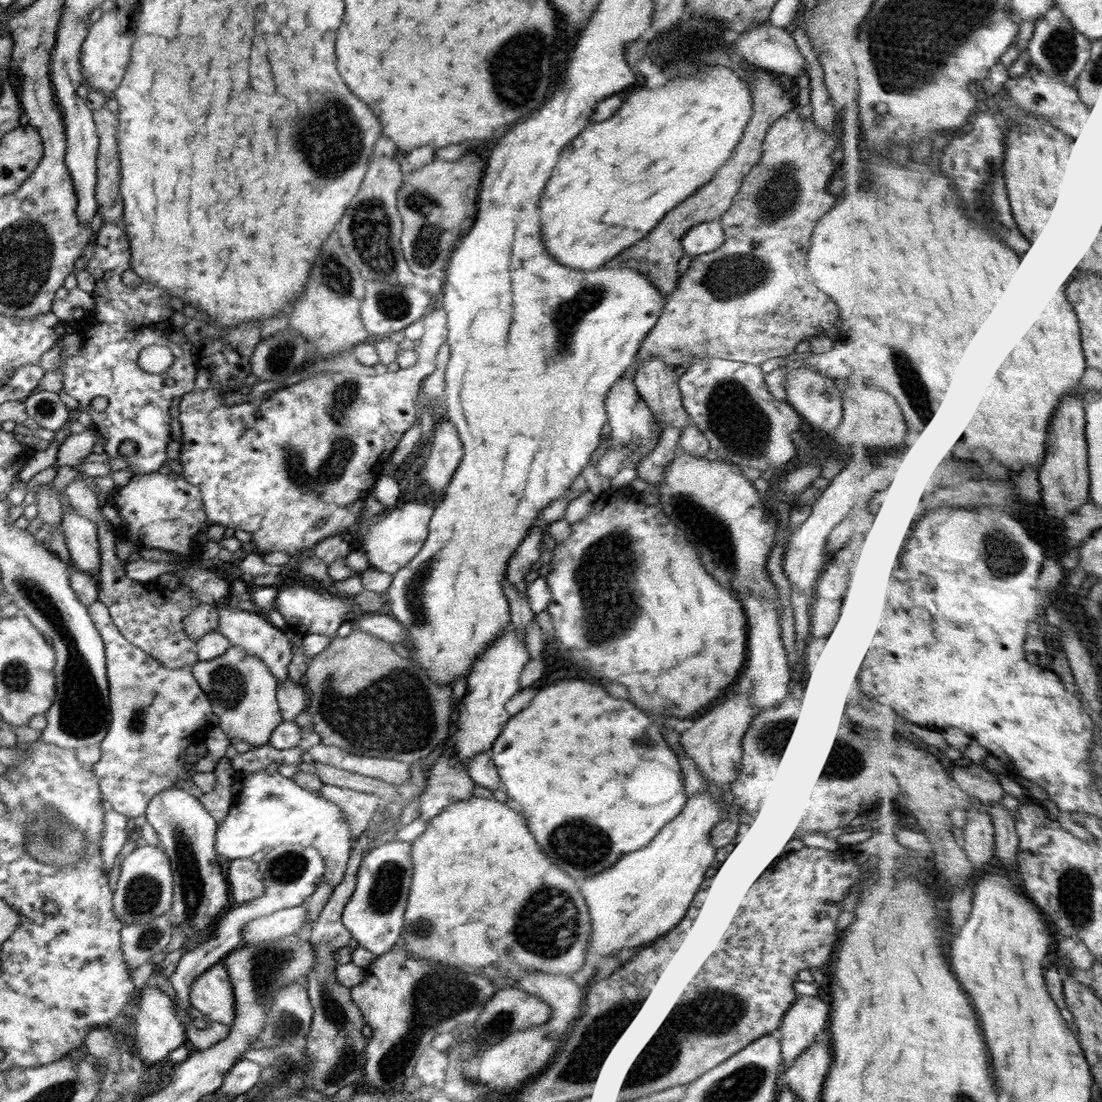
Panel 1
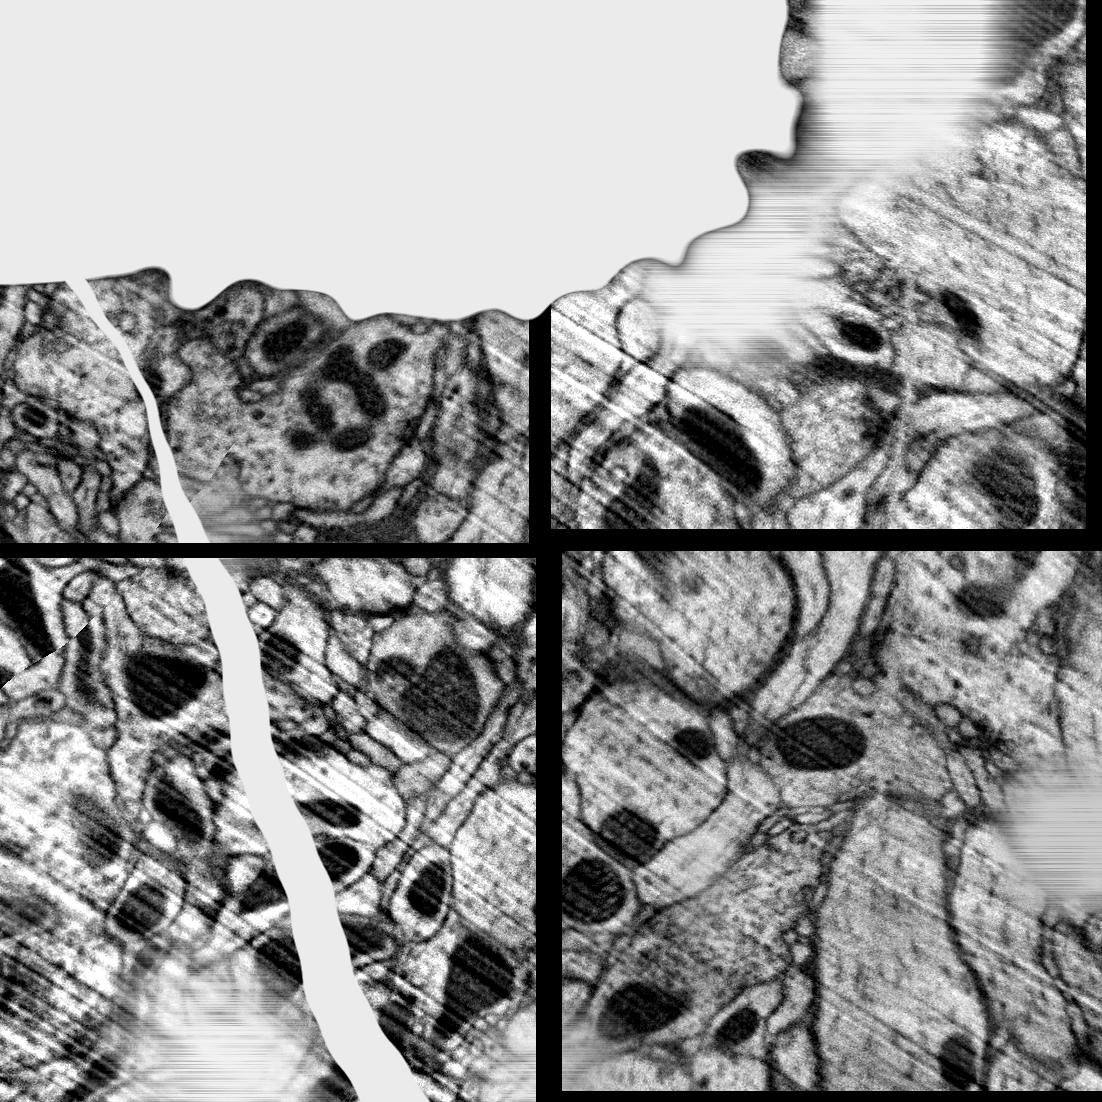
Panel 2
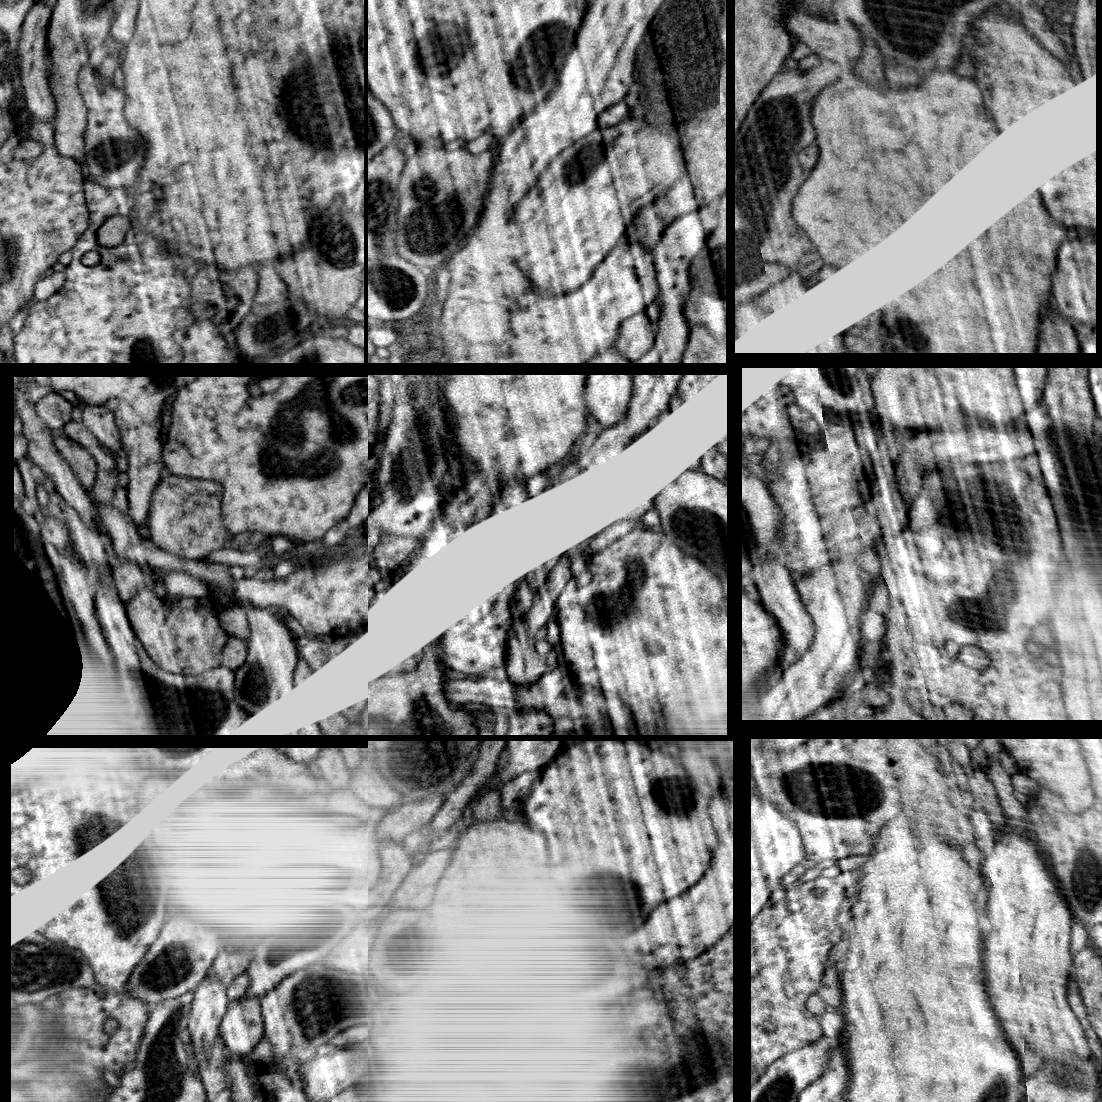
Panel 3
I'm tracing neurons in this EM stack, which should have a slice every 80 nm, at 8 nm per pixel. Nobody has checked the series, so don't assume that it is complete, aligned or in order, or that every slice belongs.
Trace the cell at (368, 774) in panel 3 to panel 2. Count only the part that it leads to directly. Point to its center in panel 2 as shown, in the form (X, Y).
(383, 729)

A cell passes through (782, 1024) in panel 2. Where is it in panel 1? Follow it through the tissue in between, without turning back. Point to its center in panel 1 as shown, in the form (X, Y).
(808, 1016)

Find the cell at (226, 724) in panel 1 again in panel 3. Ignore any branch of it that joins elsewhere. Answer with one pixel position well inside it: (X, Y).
(265, 685)

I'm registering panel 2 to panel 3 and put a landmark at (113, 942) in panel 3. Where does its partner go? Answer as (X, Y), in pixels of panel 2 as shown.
(80, 887)

